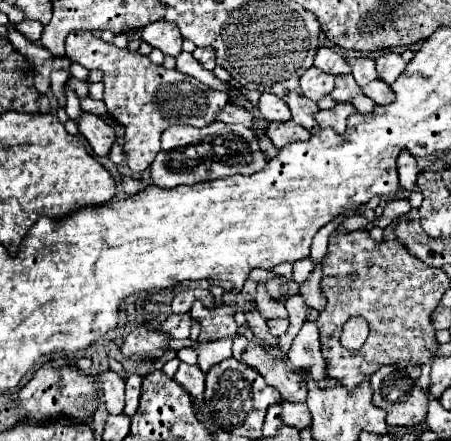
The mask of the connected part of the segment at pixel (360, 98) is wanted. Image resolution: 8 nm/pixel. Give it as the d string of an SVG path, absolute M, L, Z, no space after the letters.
M351 74L335 78L335 88L333 88L331 96L335 98L335 102L349 102L349 104L353 104L357 112L373 112L375 106L377 106L377 104L373 104L373 100L369 100L363 94L361 86L353 80Z

